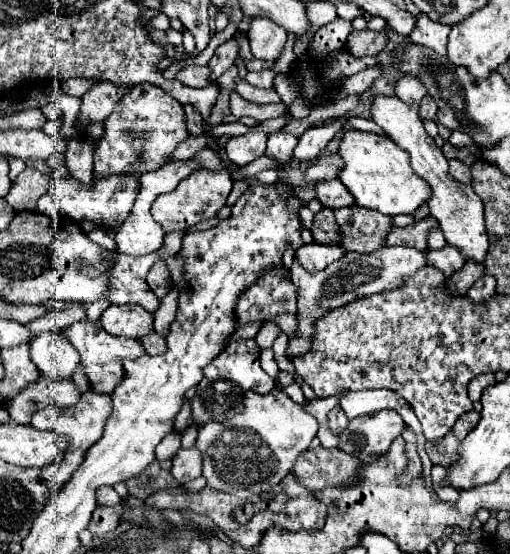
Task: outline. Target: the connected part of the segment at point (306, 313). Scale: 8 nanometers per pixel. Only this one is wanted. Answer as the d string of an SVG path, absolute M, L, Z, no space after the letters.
M382 247L376 253L346 253L338 261L330 263L326 269L308 273L300 267L300 263L294 261L290 279L296 283L296 289L300 289L298 297L298 311L296 311L296 333L288 339L288 349L286 349L286 359L296 359L304 355L314 337L314 325L320 317L324 317L328 311L348 305L352 301L364 299L368 295L388 291L388 289L398 289L408 277L412 277L420 267L426 265L426 251L418 251L414 247Z

